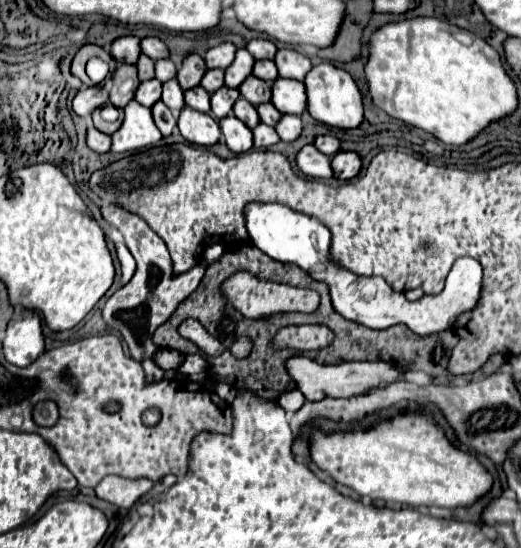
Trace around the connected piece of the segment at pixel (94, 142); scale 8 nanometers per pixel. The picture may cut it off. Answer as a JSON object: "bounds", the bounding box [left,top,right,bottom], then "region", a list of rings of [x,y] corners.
{"bounds":[87,127,111,153],"region":[[[87,127],[87,145],[95,151],[95,153],[107,153],[111,147],[111,137],[97,131],[95,127]]]}

